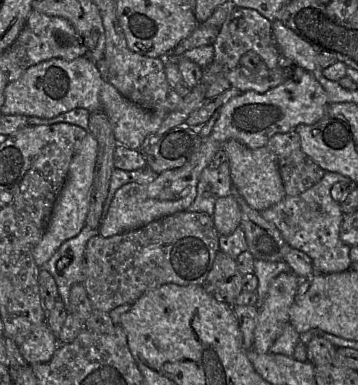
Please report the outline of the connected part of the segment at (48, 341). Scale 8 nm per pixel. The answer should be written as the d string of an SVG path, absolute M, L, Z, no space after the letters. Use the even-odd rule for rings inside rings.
M44 322L37 326L18 348L23 358L32 365L49 362L58 346L57 338Z

